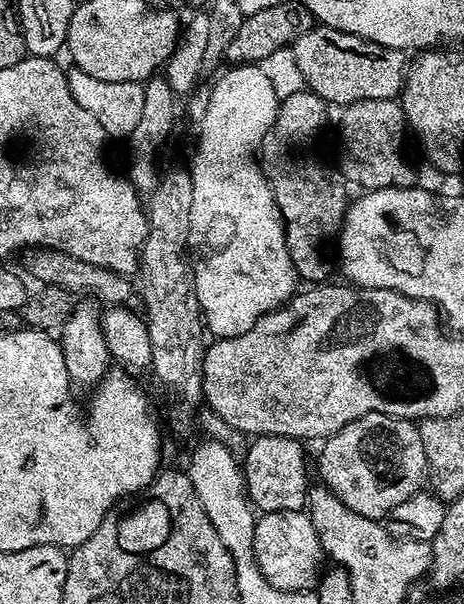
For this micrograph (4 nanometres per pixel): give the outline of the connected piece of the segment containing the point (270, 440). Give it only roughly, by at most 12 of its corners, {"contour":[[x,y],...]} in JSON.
{"contour":[[257,435],[243,459],[254,510],[302,512],[311,482],[296,437]]}

